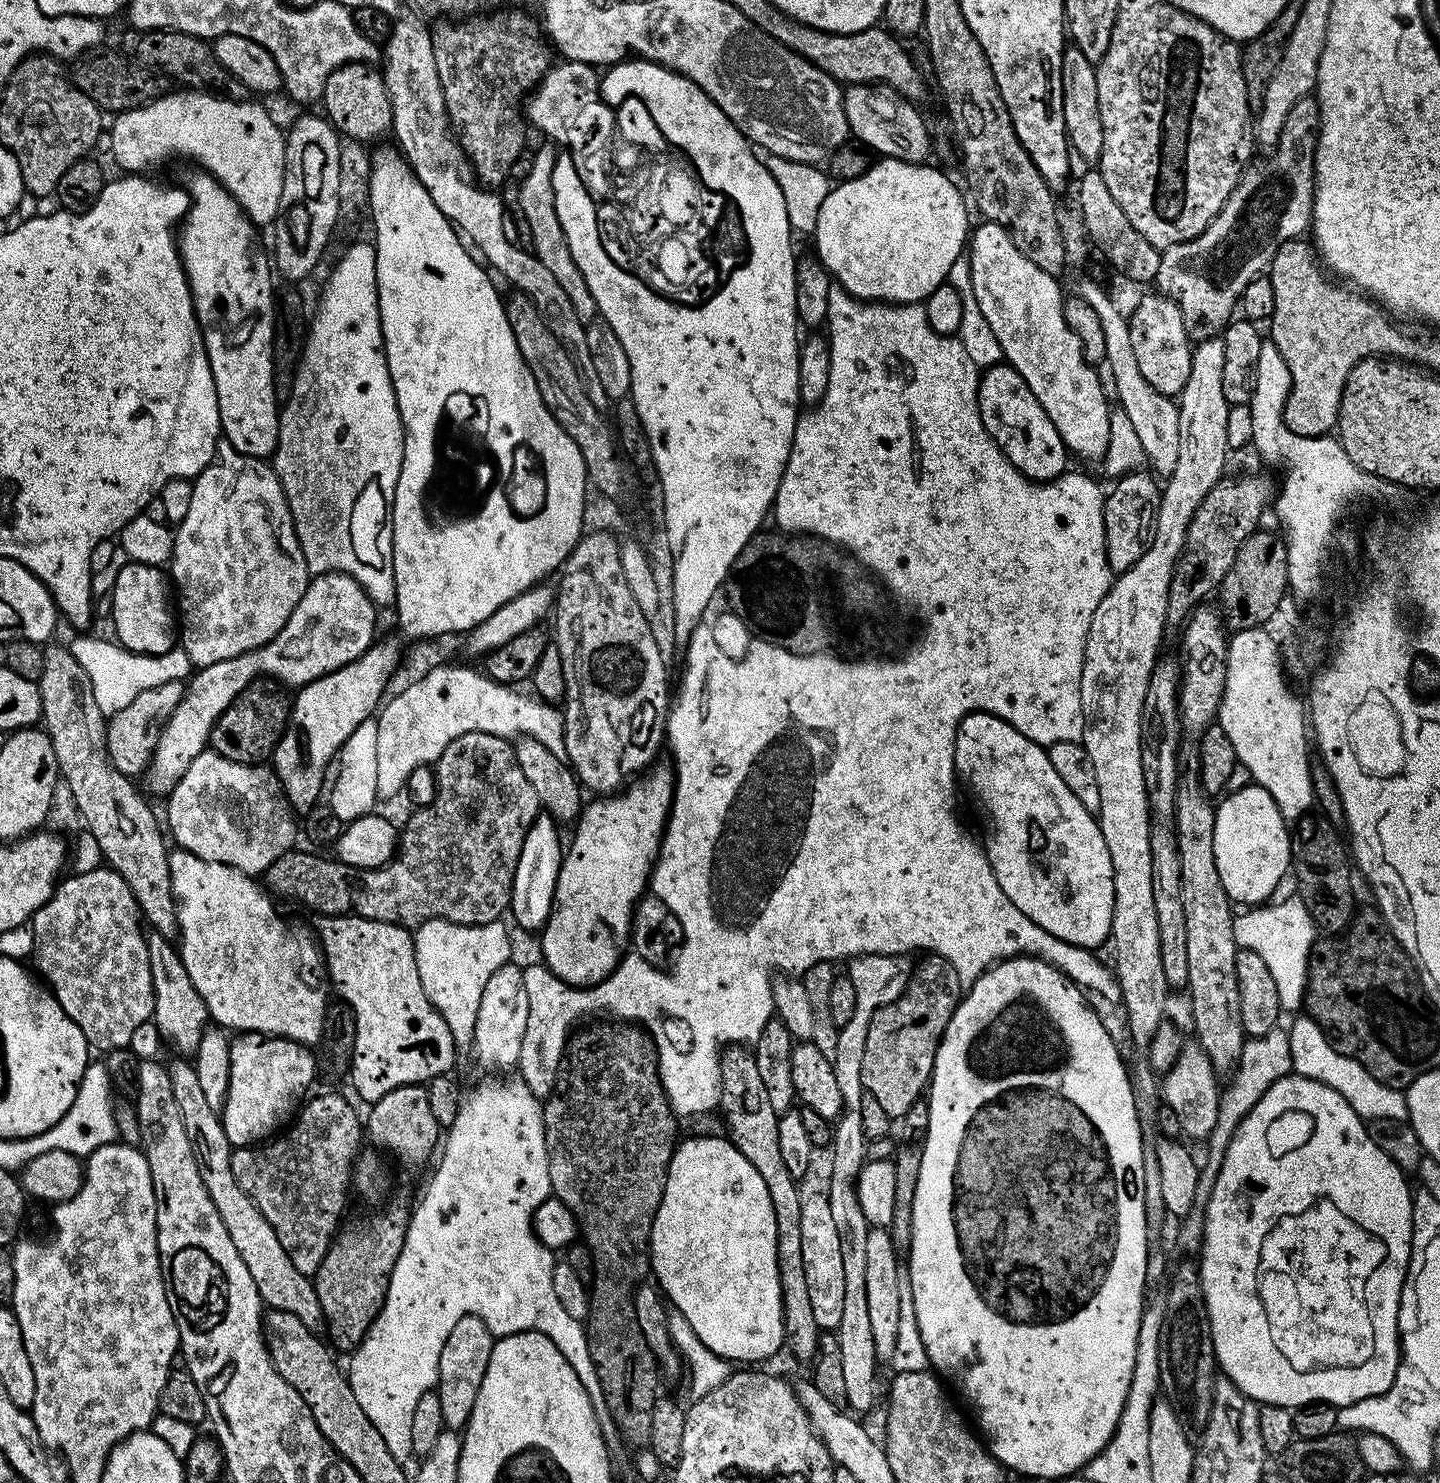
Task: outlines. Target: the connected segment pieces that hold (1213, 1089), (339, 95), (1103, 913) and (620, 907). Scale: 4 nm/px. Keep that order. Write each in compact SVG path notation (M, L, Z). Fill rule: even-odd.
M1195 1042L1185 1043L1172 1069L1162 1076L1163 1103L1168 1104L1178 1114L1183 1135L1189 1141L1207 1141L1208 1135L1221 1123L1222 1114L1218 1110L1221 1091L1222 1084L1214 1066L1210 1066L1210 1058L1206 1058L1200 1045Z
M343 64L326 78L322 97L323 115L341 137L349 140L369 142L379 136L388 136L392 126L392 107L384 85L381 69L363 64Z
M972 712L962 718L958 726L956 735L956 749L952 763L956 769L956 775L961 781L968 783L970 791L976 795L976 800L980 803L982 811L988 815L988 833L982 839L982 847L988 854L988 861L994 870L994 878L998 878L998 886L1002 886L1002 894L1030 918L1042 930L1054 934L1054 938L1062 938L1062 942L1070 942L1074 946L1083 948L1099 949L1099 944L1107 945L1112 934L1112 919L1114 918L1114 866L1110 862L1110 850L1106 850L1106 838L1102 838L1102 830L1098 823L1097 817L1087 812L1086 808L1078 802L1073 791L1062 782L1060 774L1054 770L1050 764L1050 758L1046 751L1045 745L1036 744L1026 734L1014 730L1014 726L1007 724L1002 718L991 716L988 712Z
M671 763L651 765L639 778L633 779L623 790L607 798L585 803L575 821L576 833L572 845L567 845L560 862L556 897L552 913L539 933L543 963L555 976L573 988L591 988L600 984L620 963L632 935L632 914L641 896L645 895L650 877L660 855L660 841L668 827L672 811L672 796L676 793L676 774Z

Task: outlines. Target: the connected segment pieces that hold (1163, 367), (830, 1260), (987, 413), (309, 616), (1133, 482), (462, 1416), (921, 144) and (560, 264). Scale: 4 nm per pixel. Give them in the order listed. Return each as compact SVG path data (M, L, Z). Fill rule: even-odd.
M1153 294L1144 296L1136 304L1136 309L1128 316L1130 326L1130 342L1134 345L1134 354L1138 361L1138 366L1142 369L1142 378L1154 386L1162 394L1173 398L1179 397L1181 390L1186 386L1186 378L1190 378L1190 366L1192 365L1193 341L1188 339L1188 327L1184 325L1182 310L1168 296Z
M823 1191L812 1192L802 1199L802 1267L806 1270L806 1287L810 1290L810 1311L822 1330L834 1330L842 1322L842 1298L846 1295L846 1274L842 1271L842 1242L830 1215L830 1202Z
M1007 362L996 364L993 368L983 369L978 390L980 417L994 442L1006 454L1006 458L1022 475L1029 480L1043 482L1063 476L1069 467L1070 453L1065 448L1054 422L1042 410L1038 398L1030 386Z
M341 572L312 576L302 602L294 606L294 614L286 618L286 626L269 644L214 662L214 666L199 669L187 681L182 702L164 724L148 764L147 791L171 793L182 774L190 770L190 762L209 747L216 719L254 681L267 678L284 686L303 686L354 662L377 639L376 612L377 605L354 578Z
M1133 470L1117 479L1104 497L1104 529L1106 530L1106 558L1113 573L1130 570L1146 554L1156 533L1156 519L1160 509L1161 485L1155 475Z
M477 1316L458 1318L454 1330L442 1346L442 1358L438 1358L438 1383L434 1389L438 1402L442 1402L442 1418L445 1429L463 1430L474 1410L474 1401L478 1399L478 1390L482 1387L482 1378L486 1366L490 1366L490 1350L494 1337L486 1323Z
M850 84L844 88L844 109L848 131L859 143L881 157L923 164L932 152L928 124L917 105L886 84Z
M535 149L536 157L530 166L530 174L520 184L520 211L519 215L530 222L530 238L532 239L531 251L554 274L563 292L570 298L575 313L583 324L597 319L598 313L594 294L590 294L590 286L586 286L586 278L582 278L582 270L578 270L578 262L574 262L574 254L570 254L570 246L566 242L566 234L562 234L562 222L558 222L558 214L554 210L554 186L552 175L556 165L557 149Z

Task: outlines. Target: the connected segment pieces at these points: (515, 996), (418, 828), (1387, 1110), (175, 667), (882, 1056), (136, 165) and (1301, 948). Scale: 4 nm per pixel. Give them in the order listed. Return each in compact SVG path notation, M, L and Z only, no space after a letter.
M515 962L503 964L494 974L490 974L490 982L482 990L482 1002L478 1006L478 1022L474 1026L474 1038L471 1051L476 1052L476 1060L490 1074L508 1074L520 1063L522 1054L522 1038L526 1034L526 1022L530 1015L530 1002L526 1002L526 982L524 981L524 968Z
M471 732L454 738L454 742L450 742L450 746L446 746L446 750L442 750L442 754L436 759L434 779L437 783L436 796L430 803L417 807L416 813L405 822L404 828L402 824L402 831L398 836L398 851L381 868L355 868L335 858L327 860L326 857L315 856L312 852L289 850L274 861L268 867L267 872L263 873L262 880L267 891L273 897L285 896L288 900L297 900L298 903L313 908L313 913L321 916L361 916L367 920L398 924L409 930L420 928L427 920L448 920L452 924L489 924L495 920L500 920L503 917L503 912L505 915L509 911L512 902L514 870L518 866L518 854L522 854L522 842L526 838L526 830L530 830L534 818L541 815L542 812L538 794L534 794L534 786L530 786L526 774L522 774L522 766L518 766L515 747L505 737L486 734L485 732Z
M1300 1014L1293 1020L1296 1021L1293 1022L1292 1028L1287 1029L1287 1034L1290 1038L1292 1072L1295 1075L1305 1076L1314 1082L1322 1082L1326 1086L1330 1086L1330 1090L1338 1090L1338 1094L1342 1094L1342 1098L1346 1098L1346 1102L1350 1102L1350 1106L1362 1118L1367 1118L1368 1120L1390 1118L1391 1120L1403 1121L1407 1119L1408 1097L1401 1089L1391 1088L1382 1082L1378 1082L1378 1078L1374 1078L1374 1074L1367 1072L1358 1062L1354 1062L1354 1058L1346 1058L1346 1054L1338 1054L1338 1050L1334 1050L1334 1046L1328 1041L1328 1035L1318 1026L1318 1022L1312 1020L1311 1016Z
M76 634L70 641L74 658L78 658L78 666L86 670L86 678L90 678L90 687L94 689L94 702L98 702L98 710L102 710L105 718L110 718L118 710L126 710L142 690L150 690L154 686L162 686L162 682L175 680L187 681L193 675L194 666L183 648L177 646L166 654L143 656L120 647L111 639L99 640L96 636Z
M935 954L927 958L915 965L902 995L872 1015L866 1030L866 1050L862 1054L864 1091L874 1094L882 1110L893 1118L904 1117L910 1106L925 1095L940 1040L962 999L958 970Z
M172 90L167 96L160 96L141 108L121 112L112 124L112 156L116 164L128 174L140 174L159 160L171 156L185 156L186 159L200 160L199 167L213 176L240 203L240 208L252 220L263 225L268 208L275 210L282 202L284 181L284 138L285 133L270 120L263 103L252 104L251 99L225 100L210 92L195 90Z
M1299 898L1280 900L1277 904L1252 906L1234 919L1234 938L1237 949L1254 950L1270 969L1274 982L1278 982L1278 1002L1285 1013L1301 1011L1304 993L1308 991L1308 961L1318 940L1316 923L1310 918L1306 906Z

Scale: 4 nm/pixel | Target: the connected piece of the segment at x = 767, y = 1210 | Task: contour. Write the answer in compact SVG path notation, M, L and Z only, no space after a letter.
M692 1136L689 1140L681 1139L677 1143L676 1151L672 1154L672 1161L668 1163L668 1177L666 1190L660 1203L658 1214L654 1218L652 1227L652 1247L650 1249L650 1272L658 1285L659 1291L666 1297L667 1303L675 1311L690 1322L690 1330L702 1338L702 1342L714 1354L718 1354L729 1362L741 1360L741 1365L756 1366L759 1360L768 1360L779 1348L786 1344L784 1335L784 1303L782 1302L782 1286L778 1274L778 1246L776 1245L776 1227L774 1226L774 1206L770 1206L770 1190L766 1190L766 1182L762 1182L762 1174L754 1170L750 1162L732 1143L731 1139L720 1136Z

